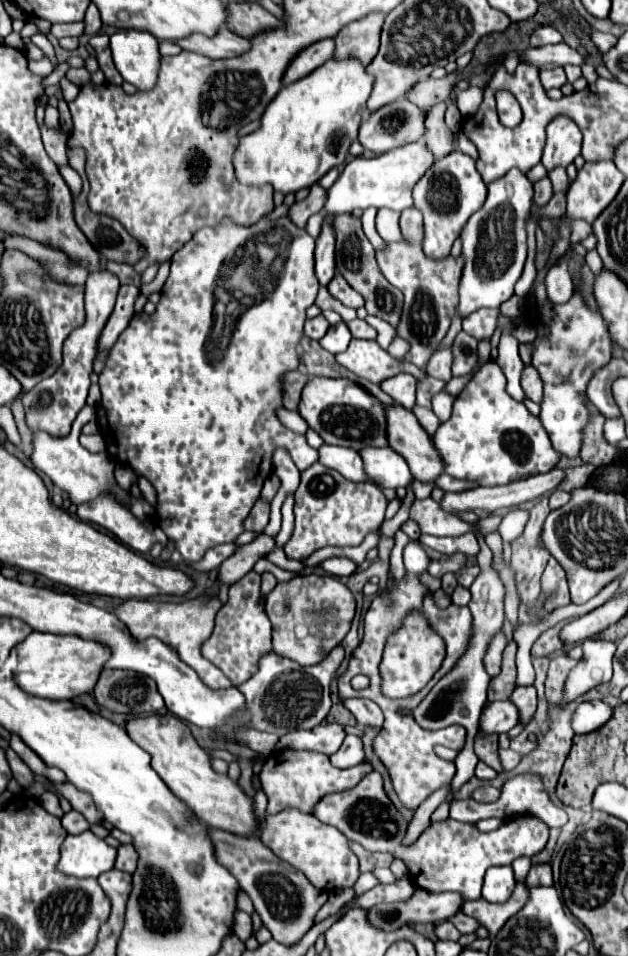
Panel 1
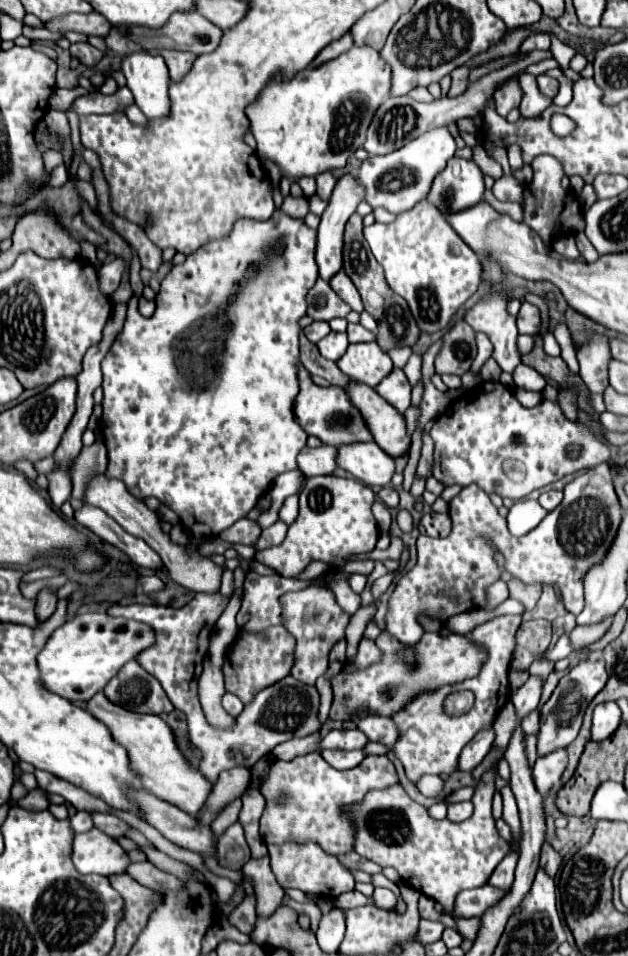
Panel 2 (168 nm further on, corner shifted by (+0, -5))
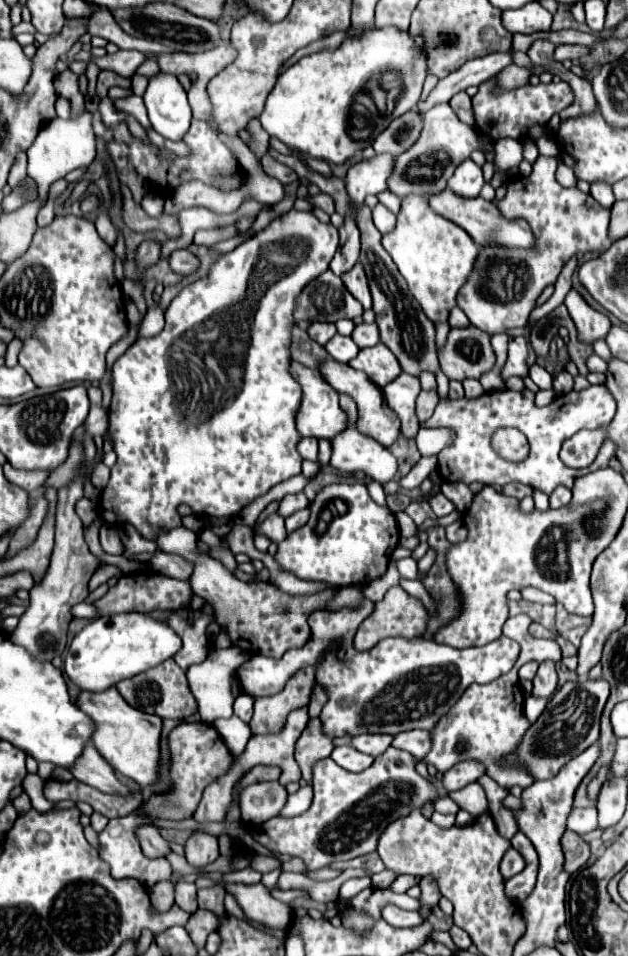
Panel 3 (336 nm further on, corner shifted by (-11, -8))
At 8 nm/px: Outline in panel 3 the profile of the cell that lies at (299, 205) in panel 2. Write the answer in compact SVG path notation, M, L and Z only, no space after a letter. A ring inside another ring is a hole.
M319 193L319 195L315 195L315 197L305 197L309 203L311 203L311 207L315 209L315 207L319 207L319 209L323 209L325 213L333 213L335 211L335 205L333 205L333 199L329 197L329 195L325 195L325 193Z

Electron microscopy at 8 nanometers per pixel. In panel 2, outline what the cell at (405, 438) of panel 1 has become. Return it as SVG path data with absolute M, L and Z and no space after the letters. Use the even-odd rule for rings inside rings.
M350 380L344 390L352 406L360 410L374 442L394 458L406 454L410 448L410 436L406 434L404 416L384 398L380 398L368 384Z

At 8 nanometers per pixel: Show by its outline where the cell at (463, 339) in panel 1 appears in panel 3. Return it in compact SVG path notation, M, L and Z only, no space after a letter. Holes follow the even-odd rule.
M469 325L463 329L453 327L447 343L439 353L441 369L449 379L463 381L467 377L479 379L495 363L495 355L489 343L489 335Z

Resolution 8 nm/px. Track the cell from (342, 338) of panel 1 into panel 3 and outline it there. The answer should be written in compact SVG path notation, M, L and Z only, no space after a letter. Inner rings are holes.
M335 335L327 345L325 349L329 351L329 355L339 361L339 363L349 363L357 353L359 353L359 347L355 345L355 341L351 337L343 337L343 335Z

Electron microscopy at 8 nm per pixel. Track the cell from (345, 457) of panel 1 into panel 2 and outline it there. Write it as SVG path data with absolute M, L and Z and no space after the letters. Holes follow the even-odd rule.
M320 446L320 448L304 448L298 454L298 468L304 472L306 478L332 474L336 470L336 448Z

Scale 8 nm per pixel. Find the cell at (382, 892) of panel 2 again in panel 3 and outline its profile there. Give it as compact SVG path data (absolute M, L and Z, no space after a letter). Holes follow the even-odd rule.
M399 875L391 885L389 889L395 891L395 893L405 893L409 887L417 885L419 883L419 877L413 877L413 875Z

